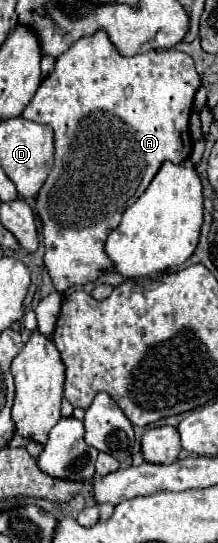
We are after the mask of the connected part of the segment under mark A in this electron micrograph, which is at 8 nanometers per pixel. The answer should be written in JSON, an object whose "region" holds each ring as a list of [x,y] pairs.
{"region":[[[96,31],[90,37],[78,39],[56,59],[54,73],[40,83],[22,117],[46,123],[54,129],[54,167],[38,193],[36,211],[42,219],[46,247],[44,265],[58,293],[64,293],[72,285],[92,283],[114,269],[104,251],[104,243],[118,227],[126,207],[146,191],[164,161],[182,163],[192,153],[194,143],[188,121],[198,87],[200,75],[196,73],[190,55],[174,49],[152,49],[134,57],[124,57],[118,53],[106,31]]]}

